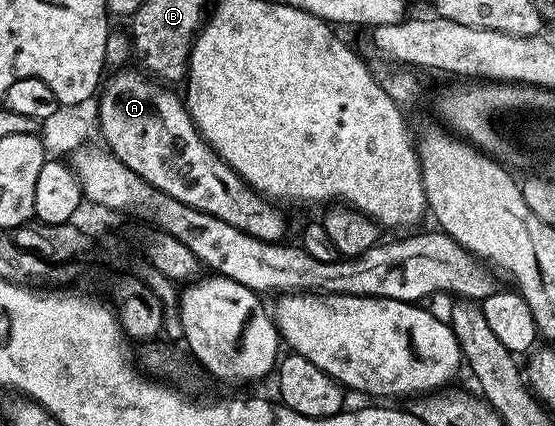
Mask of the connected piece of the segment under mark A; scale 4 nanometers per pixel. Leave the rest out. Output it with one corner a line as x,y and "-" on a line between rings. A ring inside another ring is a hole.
116,70
106,80
98,100
98,134
103,137
106,150
161,193
201,213
209,213
261,241
280,242
287,231
287,223
279,212
282,210
272,200
258,195
201,138
187,112
186,102
171,92
174,90
152,81
138,70
129,70

